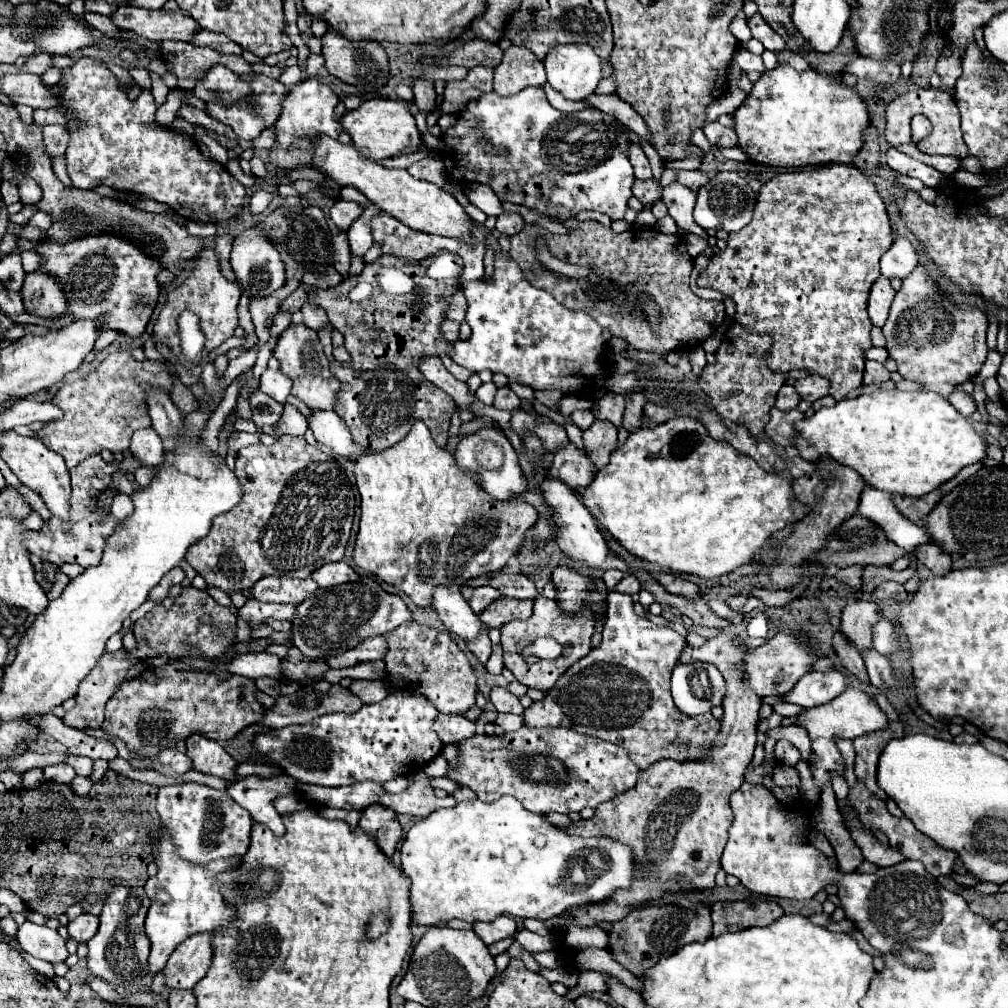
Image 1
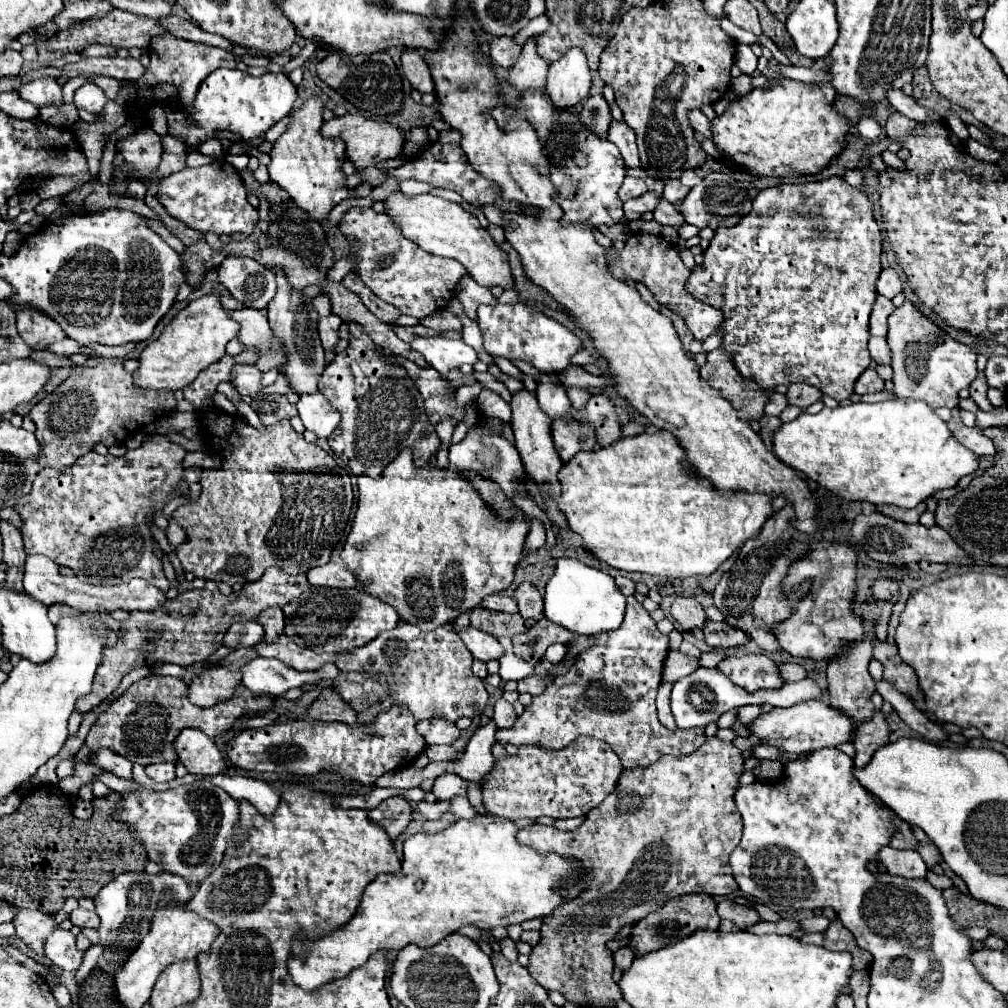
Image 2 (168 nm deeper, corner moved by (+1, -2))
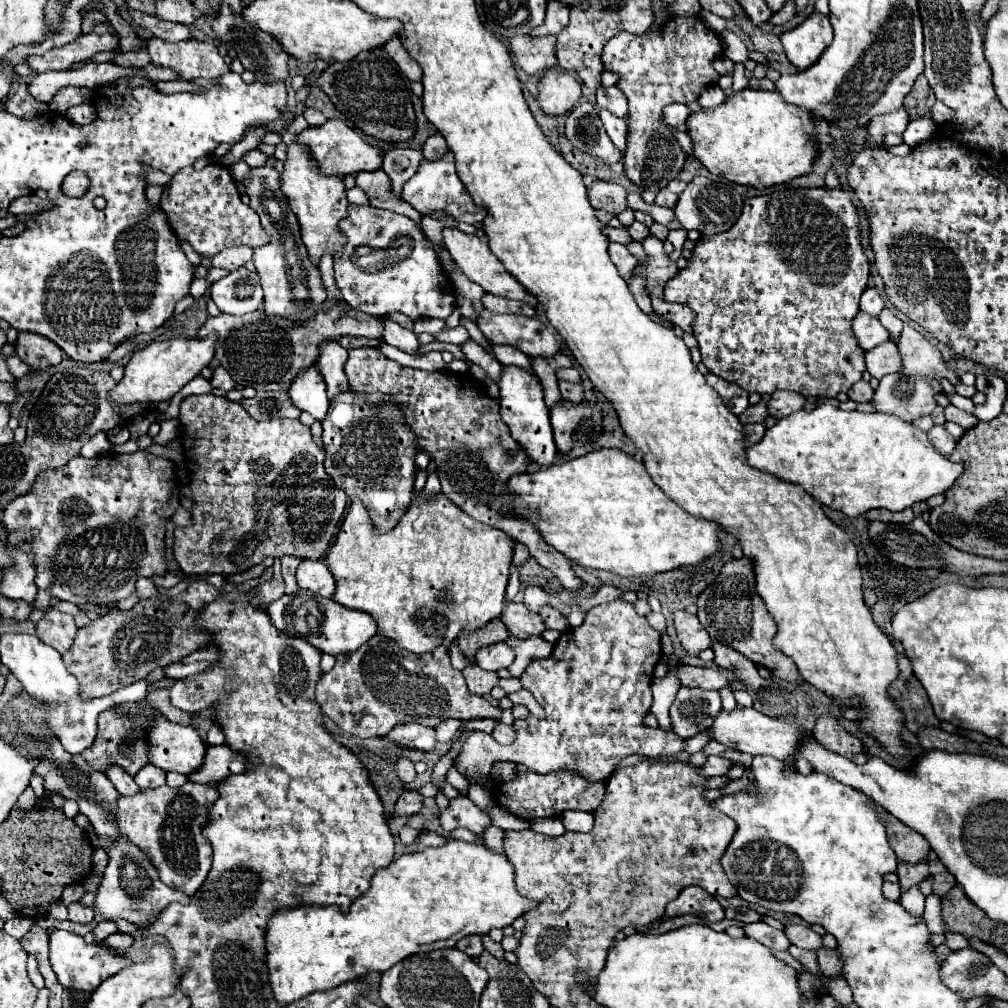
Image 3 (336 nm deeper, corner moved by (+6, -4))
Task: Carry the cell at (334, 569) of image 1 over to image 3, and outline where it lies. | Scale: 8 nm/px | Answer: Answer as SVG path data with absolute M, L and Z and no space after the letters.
M302 559L302 563L296 569L296 579L298 579L298 587L318 593L322 597L332 597L336 587L336 581L324 561Z

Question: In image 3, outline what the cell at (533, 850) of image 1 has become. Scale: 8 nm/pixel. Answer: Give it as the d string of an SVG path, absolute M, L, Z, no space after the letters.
M448 839L444 847L430 847L428 851L422 851L422 853L416 853L416 855L402 855L398 857L396 861L390 863L390 867L386 869L378 869L376 875L374 875L374 881L372 881L372 887L360 895L348 909L348 913L342 915L340 907L320 907L320 905L302 905L302 907L290 907L290 909L284 909L284 911L278 911L272 915L272 919L268 921L266 925L266 965L268 965L268 981L272 985L272 993L274 993L274 999L280 1003L280 1007L286 1007L286 1003L292 1003L304 995L310 995L314 991L326 991L326 989L334 989L342 983L348 983L348 981L354 981L354 979L360 979L360 977L366 977L368 973L372 971L378 971L378 973L384 973L388 971L390 967L394 967L398 961L410 957L410 955L416 955L416 953L428 953L432 949L448 949L448 947L454 947L462 937L466 935L486 935L490 929L498 927L506 927L506 925L512 925L512 921L520 915L524 915L524 911L530 911L532 907L536 905L536 901L532 899L524 899L518 895L516 891L516 883L514 883L514 867L512 863L504 857L504 855L498 855L494 851L490 851L488 847L484 845L476 845L476 843L466 843L466 841L458 841L458 839Z

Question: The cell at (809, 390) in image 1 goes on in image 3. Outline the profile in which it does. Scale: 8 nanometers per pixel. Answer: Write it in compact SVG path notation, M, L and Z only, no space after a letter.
M774 391L770 401L768 401L768 415L782 419L788 417L794 411L800 411L804 407L806 399L800 393L792 393L792 391Z

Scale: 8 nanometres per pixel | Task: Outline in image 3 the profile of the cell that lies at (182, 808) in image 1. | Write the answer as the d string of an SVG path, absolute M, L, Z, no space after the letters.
M186 781L178 789L172 789L168 785L162 785L158 789L142 789L138 795L120 797L116 821L118 821L120 833L128 835L152 859L152 863L160 871L160 879L166 885L192 897L204 883L204 879L210 871L210 865L212 865L212 847L210 847L208 839L202 835L202 827L208 819L208 807L216 799L218 799L218 793L216 793L214 785L200 785L200 783L192 783L192 781Z

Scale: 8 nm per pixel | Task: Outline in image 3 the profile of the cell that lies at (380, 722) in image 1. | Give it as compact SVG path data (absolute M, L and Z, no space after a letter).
M214 745L208 747L204 755L204 765L188 775L194 783L216 783L228 775L246 771L246 759L244 755L232 751L228 745Z

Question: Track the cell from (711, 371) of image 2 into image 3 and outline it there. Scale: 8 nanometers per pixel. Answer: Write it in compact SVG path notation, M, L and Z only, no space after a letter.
M708 373L706 375L706 381L708 385L712 385L718 395L724 399L726 407L734 413L734 415L740 415L750 403L748 403L748 393L740 387L736 387L736 383L730 383L730 381L724 381L724 379L718 379L716 375Z

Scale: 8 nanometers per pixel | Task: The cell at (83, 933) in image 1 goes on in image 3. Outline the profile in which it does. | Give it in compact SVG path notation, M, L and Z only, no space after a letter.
M80 901L76 903L70 903L68 905L68 919L74 921L74 923L90 923L94 919L94 913L92 913L92 907L86 907L82 905Z

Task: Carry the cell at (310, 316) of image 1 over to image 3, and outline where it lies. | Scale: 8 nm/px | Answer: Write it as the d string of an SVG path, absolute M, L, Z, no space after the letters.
M324 343L320 349L320 357L318 357L316 365L328 385L328 399L330 401L338 393L348 391L348 379L342 369L346 359L348 359L348 351L340 343Z

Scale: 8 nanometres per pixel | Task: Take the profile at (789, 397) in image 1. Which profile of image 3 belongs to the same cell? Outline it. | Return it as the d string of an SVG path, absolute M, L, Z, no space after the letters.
M760 401L756 405L750 405L742 415L738 415L742 425L746 425L746 423L762 423L766 417L768 417L768 409L766 409L764 401Z

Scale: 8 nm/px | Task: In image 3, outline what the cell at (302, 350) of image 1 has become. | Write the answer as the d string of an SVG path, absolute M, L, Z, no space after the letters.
M274 157L262 167L254 167L248 171L244 179L246 195L250 197L252 209L258 211L262 227L270 235L270 243L254 249L254 263L260 275L260 283L264 289L264 311L266 315L280 315L284 319L292 319L296 323L310 319L316 313L316 305L326 301L324 285L320 279L320 271L310 263L306 247L300 239L298 219L288 207L286 195L280 191L280 173L274 169Z

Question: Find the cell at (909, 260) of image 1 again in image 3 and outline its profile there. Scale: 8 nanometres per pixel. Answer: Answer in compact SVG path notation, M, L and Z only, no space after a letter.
M874 287L866 289L862 293L862 297L860 297L860 311L862 313L868 313L872 317L878 317L882 309L884 309L884 299L880 297L878 289L874 289Z

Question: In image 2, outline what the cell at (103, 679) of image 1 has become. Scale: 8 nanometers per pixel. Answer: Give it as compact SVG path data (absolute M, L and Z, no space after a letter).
M267 569L259 581L247 583L243 591L221 595L217 583L207 581L205 589L191 589L179 593L175 599L167 601L165 607L155 611L133 611L127 621L121 623L121 635L115 647L105 649L103 661L95 673L93 691L75 703L75 711L87 713L103 699L107 699L121 679L139 665L151 665L155 661L177 663L177 665L193 665L199 661L209 659L221 645L227 629L235 621L249 621L257 619L257 615L269 607L285 607L293 599L301 597L309 589L309 581L305 573L299 575L285 575L279 569Z

